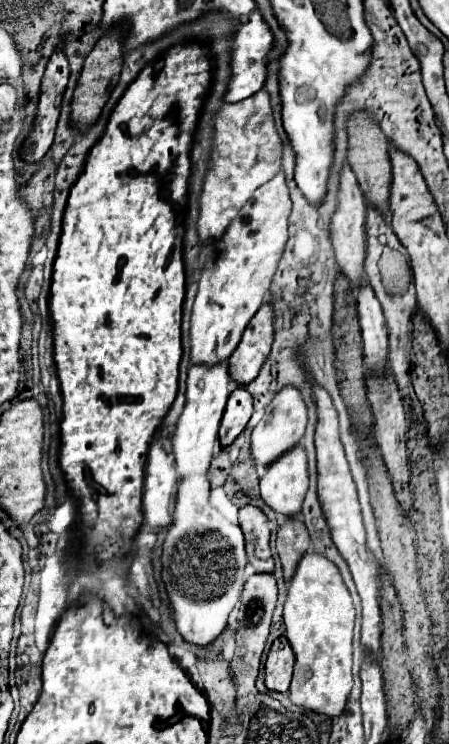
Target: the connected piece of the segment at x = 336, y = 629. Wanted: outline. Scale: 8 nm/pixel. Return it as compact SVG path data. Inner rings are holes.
M307 553L301 559L289 583L283 619L287 627L285 637L297 659L289 687L291 701L305 711L321 713L331 719L339 717L345 711L345 703L353 687L351 641L355 607L345 583L341 581L339 569L331 561L325 561L325 557L317 557L315 553Z

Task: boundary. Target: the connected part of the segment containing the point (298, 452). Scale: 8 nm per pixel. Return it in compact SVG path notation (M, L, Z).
M297 445L297 449L291 449L289 453L285 453L285 457L277 461L277 465L269 465L269 469L265 469L265 475L261 477L261 499L273 511L285 517L297 517L301 513L301 505L303 505L307 487L309 487L309 479L307 479L305 451L301 449L301 445Z

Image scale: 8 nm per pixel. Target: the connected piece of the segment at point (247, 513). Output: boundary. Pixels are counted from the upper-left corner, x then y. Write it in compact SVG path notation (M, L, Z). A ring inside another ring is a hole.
M243 505L239 509L239 525L245 533L245 541L249 547L249 561L255 565L257 571L273 573L273 557L269 549L269 521L265 513L259 507L253 505Z

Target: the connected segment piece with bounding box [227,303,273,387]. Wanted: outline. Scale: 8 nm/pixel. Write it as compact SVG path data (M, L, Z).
M265 303L247 325L241 345L229 357L229 377L239 385L249 385L261 371L273 343L273 311L271 305Z

